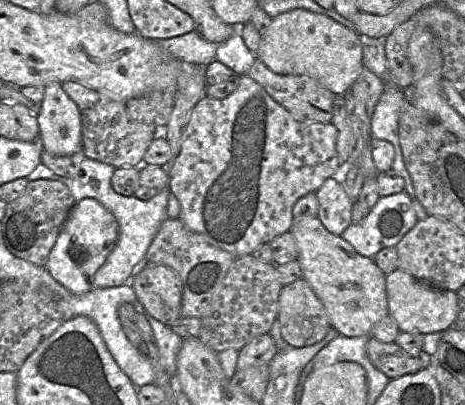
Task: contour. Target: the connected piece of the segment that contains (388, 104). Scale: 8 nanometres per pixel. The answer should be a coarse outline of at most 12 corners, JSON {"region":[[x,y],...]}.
{"region":[[412,87],[386,90],[371,119],[371,140],[395,149],[392,169],[405,181],[419,220],[429,215],[416,196],[399,143],[398,119]]}

